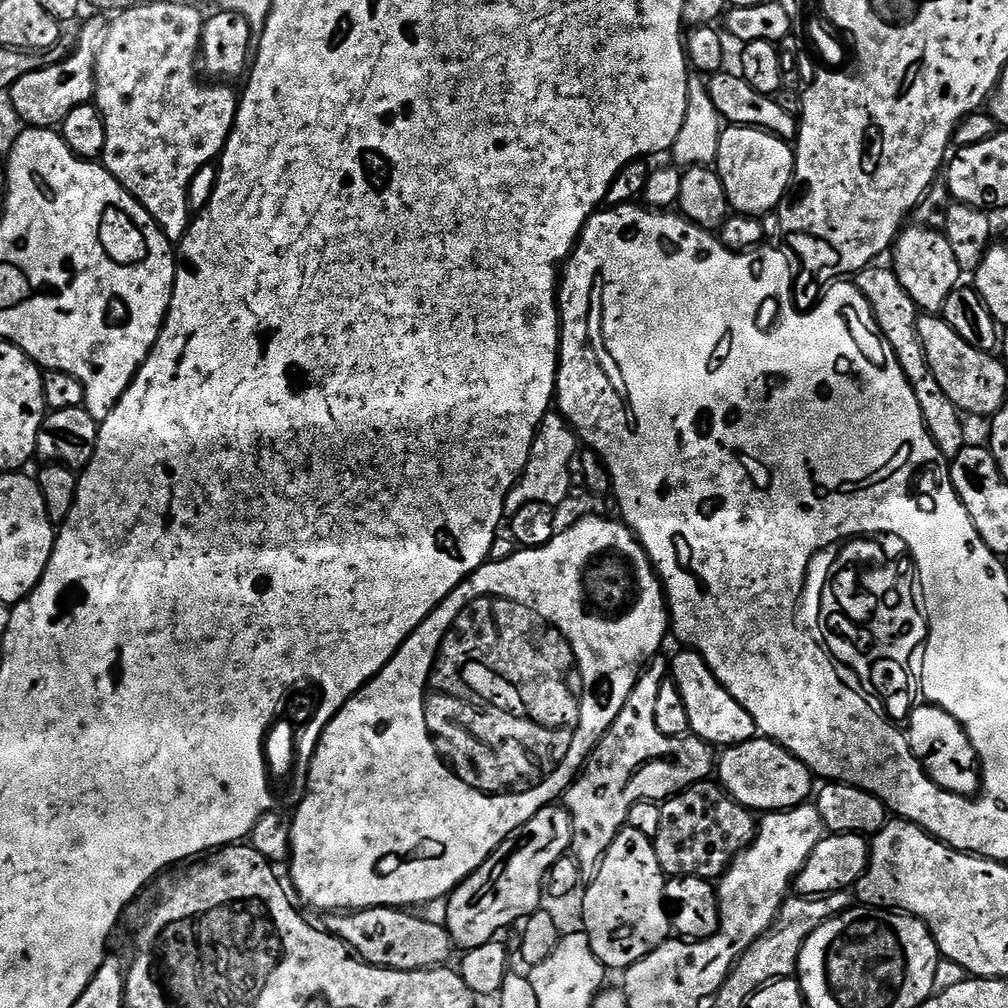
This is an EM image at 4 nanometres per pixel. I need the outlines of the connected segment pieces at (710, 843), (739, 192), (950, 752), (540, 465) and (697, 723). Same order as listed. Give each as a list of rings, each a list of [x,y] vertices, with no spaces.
[[[705,782],[690,786],[684,792],[671,796],[660,804],[662,823],[652,841],[654,854],[658,854],[658,866],[662,866],[665,877],[693,876],[709,882],[724,875],[729,864],[740,852],[751,844],[756,836],[758,820],[749,809],[733,800],[716,782]]]
[[[728,126],[720,133],[714,167],[722,178],[729,209],[742,216],[764,218],[767,212],[775,213],[779,209],[793,187],[796,153],[789,141],[760,128]]]
[[[919,707],[906,729],[908,745],[927,776],[939,787],[959,796],[973,797],[982,783],[976,769],[976,751],[964,727],[940,707]]]
[[[559,414],[545,416],[540,427],[536,429],[536,437],[530,450],[530,462],[526,462],[526,470],[518,478],[518,482],[510,490],[504,507],[505,517],[511,518],[530,502],[546,502],[553,506],[568,496],[572,488],[572,472],[574,476],[574,461],[578,456],[578,437],[576,429]]]
[[[680,650],[670,660],[670,678],[678,686],[678,694],[682,694],[682,702],[686,702],[686,714],[690,718],[691,735],[706,741],[713,746],[731,746],[753,739],[757,735],[756,723],[738,702],[721,684],[718,678],[706,666],[706,662],[695,650]]]

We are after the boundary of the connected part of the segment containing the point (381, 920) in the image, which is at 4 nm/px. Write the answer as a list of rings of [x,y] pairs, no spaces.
[[[360,908],[357,912],[334,912],[323,917],[323,931],[336,936],[355,955],[381,970],[442,968],[454,954],[451,936],[443,923],[423,920],[412,910]]]

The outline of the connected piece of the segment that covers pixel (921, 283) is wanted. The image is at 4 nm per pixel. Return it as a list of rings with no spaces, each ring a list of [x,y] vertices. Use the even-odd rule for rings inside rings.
[[[913,223],[897,236],[891,256],[890,264],[898,282],[902,282],[902,290],[910,294],[917,309],[924,314],[943,313],[946,300],[962,284],[962,271],[945,233]]]

